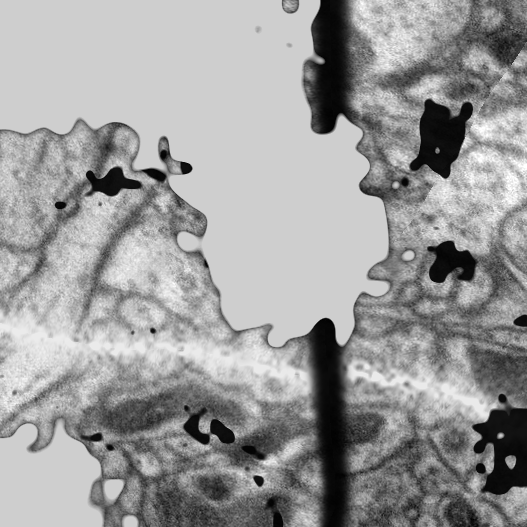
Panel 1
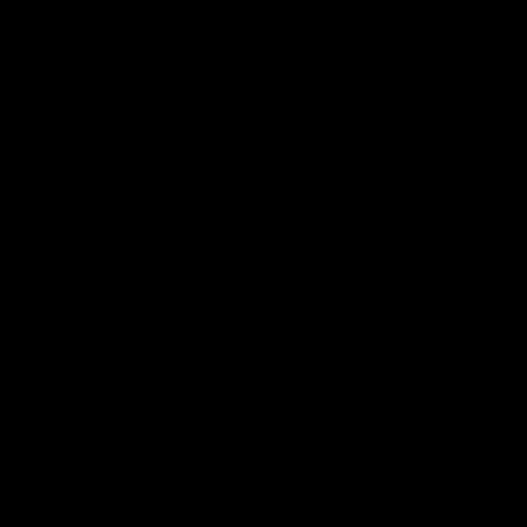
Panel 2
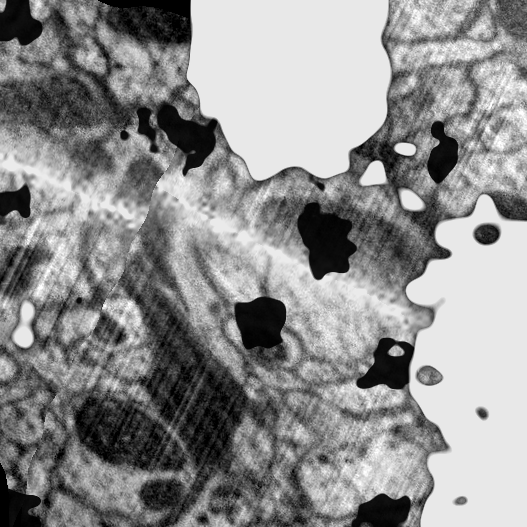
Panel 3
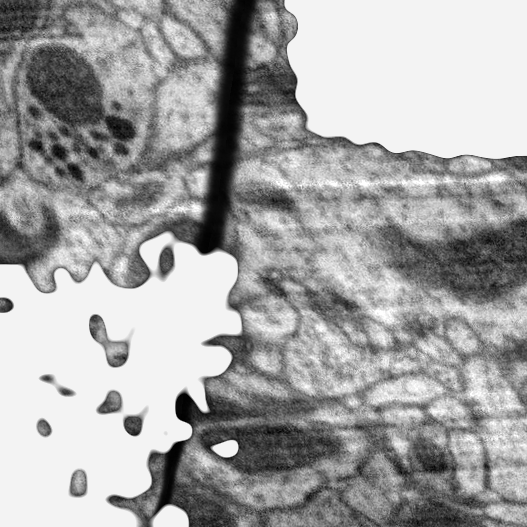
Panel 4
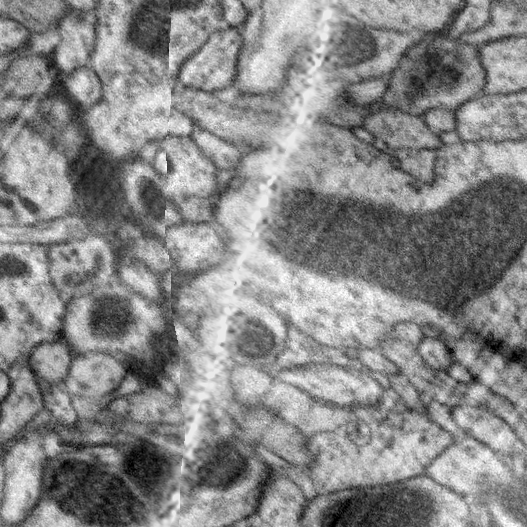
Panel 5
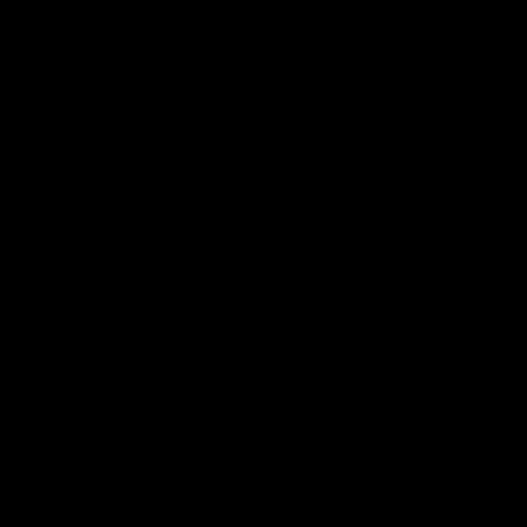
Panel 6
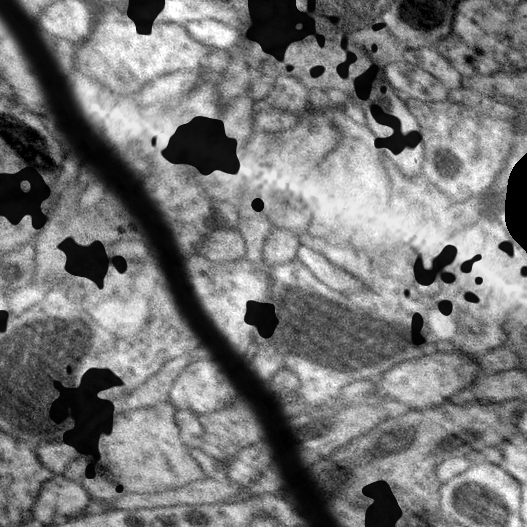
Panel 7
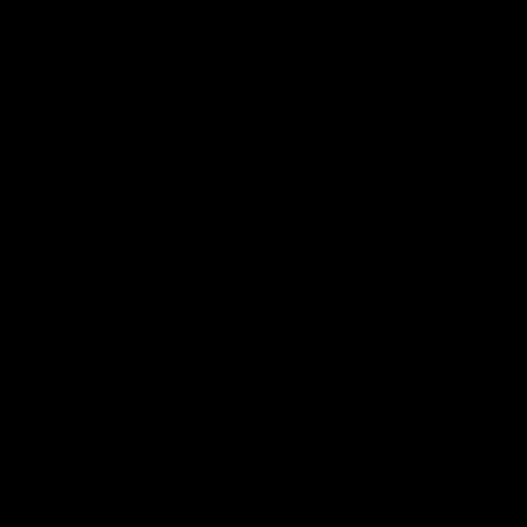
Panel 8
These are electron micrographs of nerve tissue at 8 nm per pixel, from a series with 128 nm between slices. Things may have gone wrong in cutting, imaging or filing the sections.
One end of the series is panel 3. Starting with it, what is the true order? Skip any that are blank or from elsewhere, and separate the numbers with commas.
3, 5, 4, 1, 7

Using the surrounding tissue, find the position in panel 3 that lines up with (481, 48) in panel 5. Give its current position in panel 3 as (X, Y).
(492, 55)

